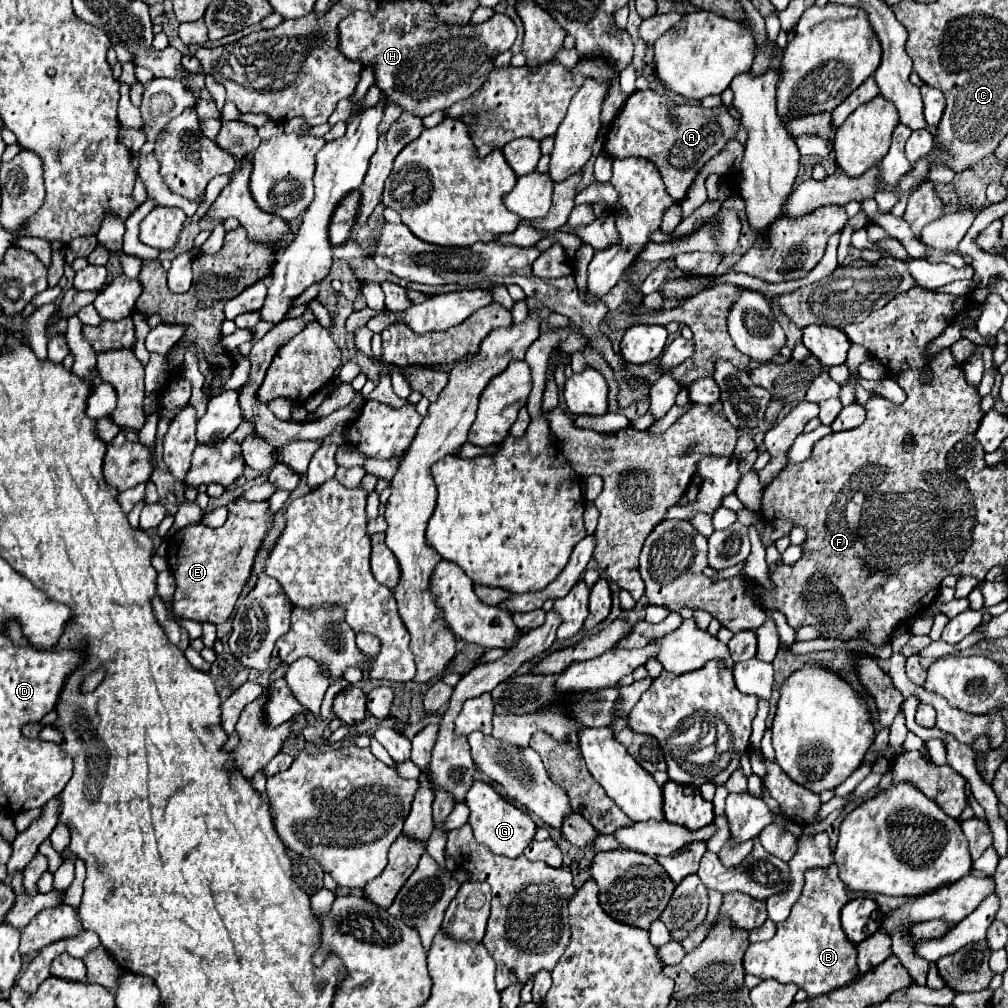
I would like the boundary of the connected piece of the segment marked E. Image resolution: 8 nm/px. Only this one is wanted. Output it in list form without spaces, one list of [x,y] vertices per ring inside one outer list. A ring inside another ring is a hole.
[[[235,499],[227,505],[229,515],[225,525],[211,529],[203,523],[193,523],[179,529],[167,551],[167,563],[175,575],[177,589],[171,599],[171,613],[177,619],[193,619],[199,623],[225,623],[251,575],[253,561],[261,549],[261,541],[273,527],[269,501]]]

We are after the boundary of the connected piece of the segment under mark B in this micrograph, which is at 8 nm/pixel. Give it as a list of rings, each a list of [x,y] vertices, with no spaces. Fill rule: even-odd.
[[[835,864],[828,868],[813,868],[805,873],[805,887],[801,897],[791,909],[791,915],[787,921],[777,925],[777,933],[771,941],[765,943],[753,943],[747,947],[743,957],[745,973],[757,975],[761,979],[777,979],[781,983],[795,983],[799,989],[805,989],[809,997],[819,997],[823,993],[829,993],[837,989],[839,985],[847,985],[857,973],[857,951],[855,945],[847,939],[847,935],[841,929],[839,911],[849,901],[845,893],[845,885],[839,878],[839,871]]]

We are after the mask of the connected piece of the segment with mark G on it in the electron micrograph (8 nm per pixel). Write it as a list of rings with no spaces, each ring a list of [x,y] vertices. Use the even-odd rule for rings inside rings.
[[[473,781],[471,789],[465,795],[465,805],[469,807],[471,815],[469,815],[469,825],[475,833],[475,839],[483,845],[487,845],[493,853],[497,855],[505,855],[505,857],[517,857],[525,851],[527,843],[531,843],[533,835],[535,835],[535,823],[531,821],[531,817],[527,813],[523,813],[521,809],[513,807],[511,803],[507,803],[503,797],[499,797],[499,793],[483,783],[483,781]]]

